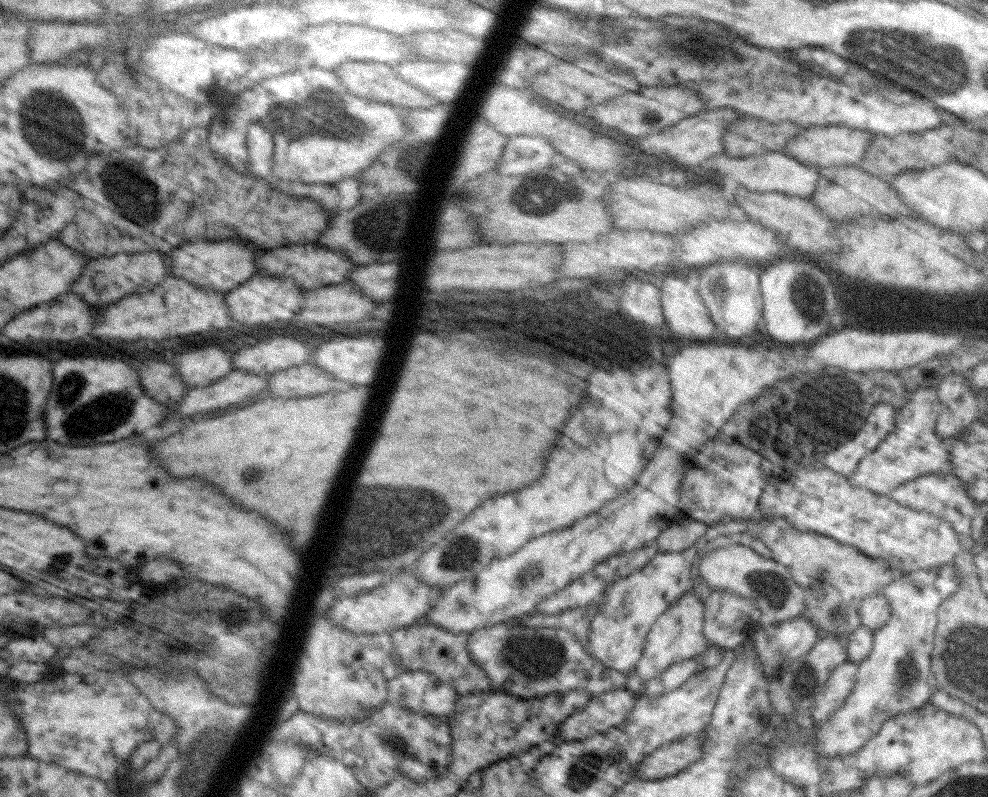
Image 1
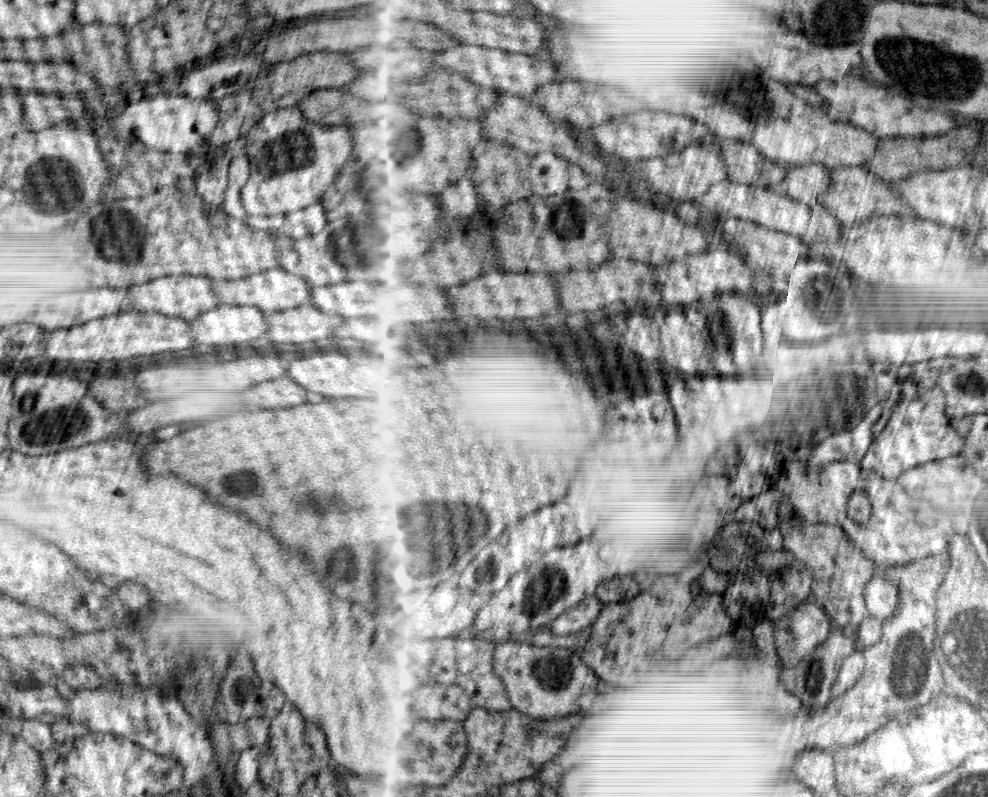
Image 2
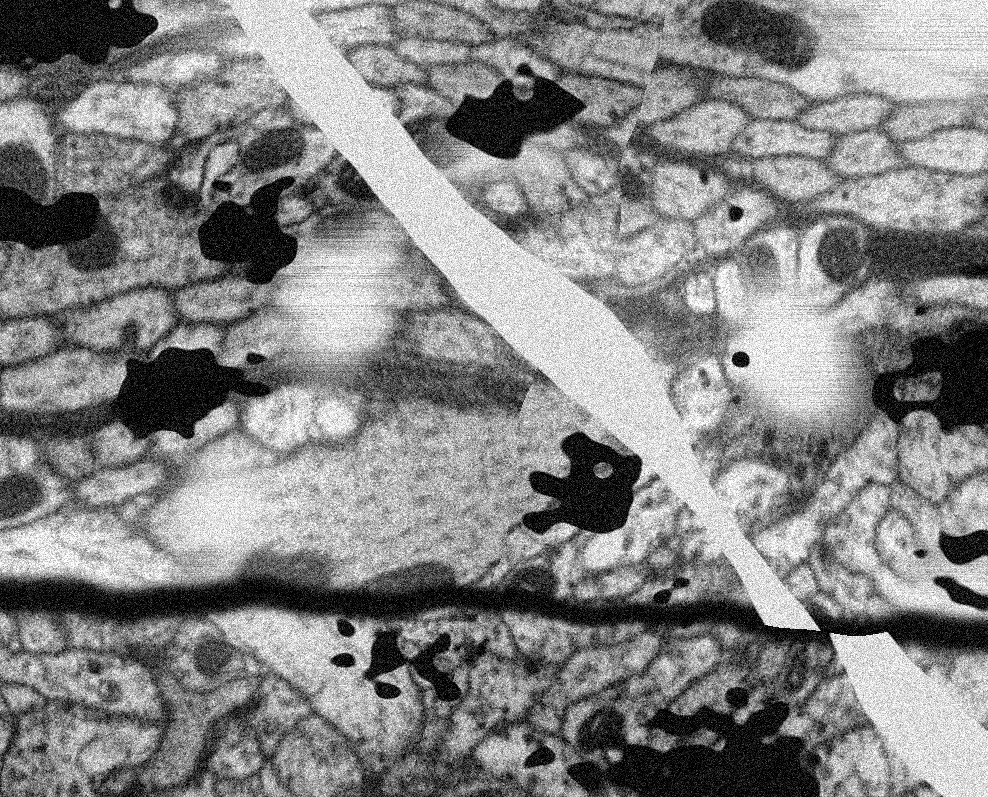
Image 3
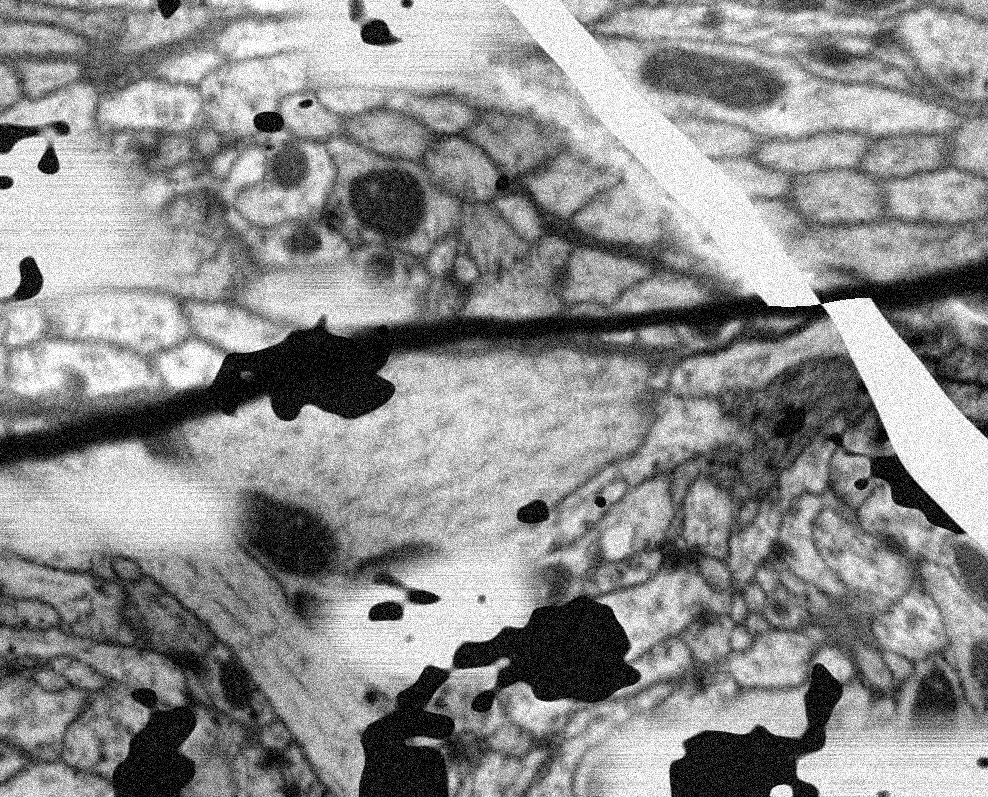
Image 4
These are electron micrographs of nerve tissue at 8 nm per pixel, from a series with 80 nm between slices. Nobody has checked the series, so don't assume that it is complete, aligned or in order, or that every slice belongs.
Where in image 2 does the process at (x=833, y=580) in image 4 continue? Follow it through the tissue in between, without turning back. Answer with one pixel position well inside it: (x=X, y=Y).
(x=901, y=528)

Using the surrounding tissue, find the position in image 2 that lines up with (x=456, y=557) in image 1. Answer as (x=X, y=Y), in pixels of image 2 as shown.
(x=481, y=573)

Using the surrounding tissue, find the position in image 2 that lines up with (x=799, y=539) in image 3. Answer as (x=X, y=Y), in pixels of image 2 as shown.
(x=779, y=511)

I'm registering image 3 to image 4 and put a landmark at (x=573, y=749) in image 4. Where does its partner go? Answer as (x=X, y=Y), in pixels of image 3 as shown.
(x=570, y=689)

